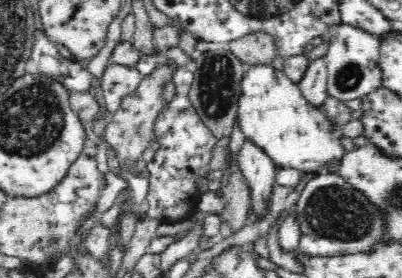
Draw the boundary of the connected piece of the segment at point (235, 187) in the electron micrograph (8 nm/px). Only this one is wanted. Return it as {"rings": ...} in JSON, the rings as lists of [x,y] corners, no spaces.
{"rings":[[[240,167],[232,172],[228,181],[229,184],[222,189],[224,202],[228,202],[228,206],[222,214],[218,215],[222,224],[226,223],[235,232],[248,224],[247,213],[251,206],[251,187]]]}

